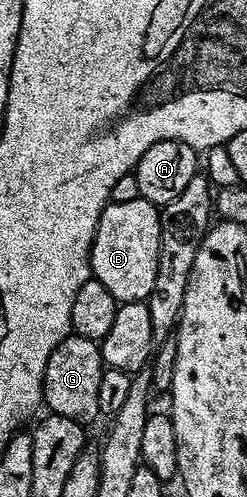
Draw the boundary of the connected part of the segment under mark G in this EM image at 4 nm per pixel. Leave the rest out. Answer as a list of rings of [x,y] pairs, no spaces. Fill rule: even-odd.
[[[71,333],[60,344],[56,344],[52,356],[48,356],[48,368],[44,368],[42,381],[42,401],[45,409],[51,414],[68,416],[68,420],[76,420],[83,424],[89,424],[93,418],[97,419],[100,376],[103,369],[101,345]]]

